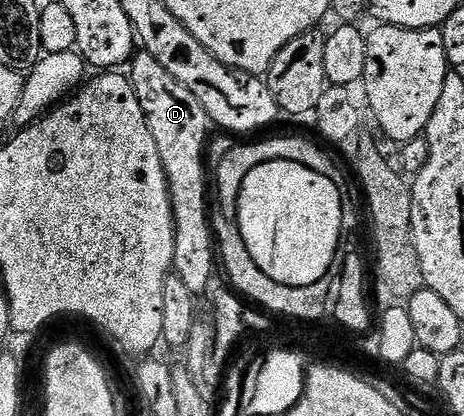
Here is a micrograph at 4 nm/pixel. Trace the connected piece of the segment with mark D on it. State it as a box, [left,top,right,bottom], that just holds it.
[128,50,216,295]

